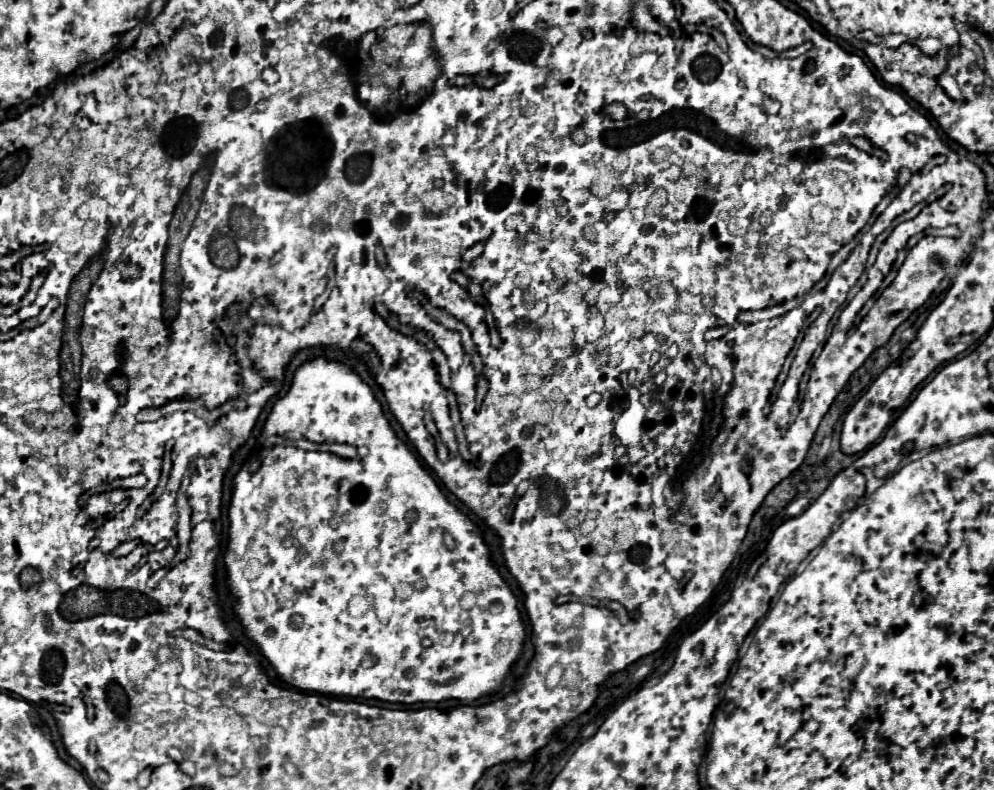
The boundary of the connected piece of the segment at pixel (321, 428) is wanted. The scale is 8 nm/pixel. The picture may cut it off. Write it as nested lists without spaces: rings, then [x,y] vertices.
[[[322,357],[312,359],[294,373],[290,391],[274,405],[264,429],[282,433],[288,439],[306,437],[314,443],[348,443],[354,445],[360,455],[360,459],[348,461],[332,453],[302,451],[298,447],[274,447],[272,451],[264,453],[264,463],[258,473],[252,475],[244,467],[234,477],[234,495],[228,507],[228,549],[224,553],[230,595],[236,599],[236,615],[242,621],[246,635],[262,649],[262,655],[270,661],[282,681],[308,693],[380,699],[390,703],[438,703],[444,699],[460,699],[472,703],[482,695],[494,693],[504,683],[510,665],[522,653],[524,625],[516,607],[518,599],[488,559],[488,547],[482,541],[478,527],[444,497],[434,477],[424,471],[418,457],[390,429],[372,389],[356,373],[352,373],[350,367]]]

